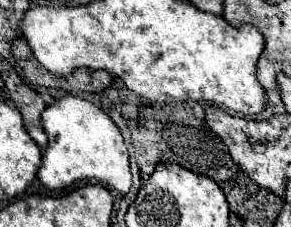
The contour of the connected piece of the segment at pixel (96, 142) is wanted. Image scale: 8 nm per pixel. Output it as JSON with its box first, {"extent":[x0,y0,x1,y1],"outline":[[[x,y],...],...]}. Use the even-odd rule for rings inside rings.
{"extent":[37,94,131,194],"outline":[[[67,94],[47,106],[43,112],[43,128],[47,132],[49,146],[43,152],[43,162],[37,178],[45,188],[63,190],[73,182],[85,180],[113,188],[121,194],[131,190],[127,146],[115,122],[101,108],[79,96]]]}

